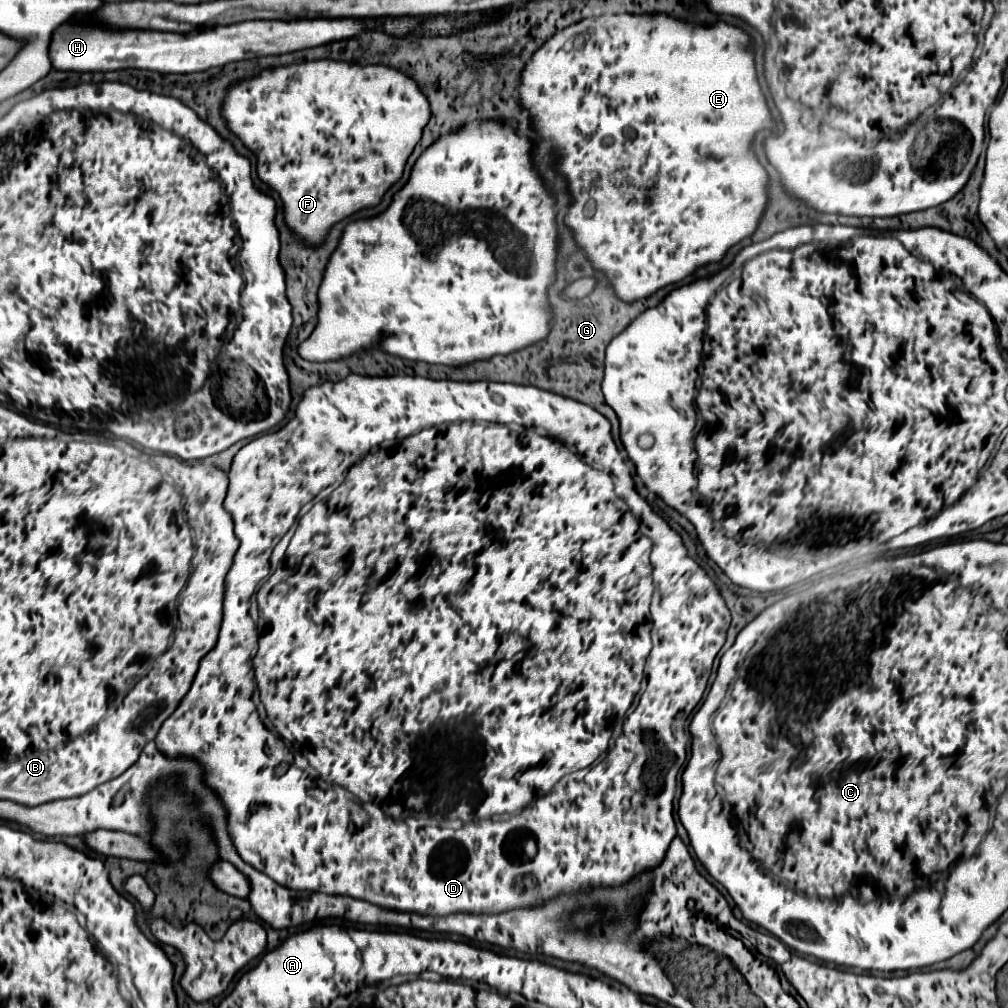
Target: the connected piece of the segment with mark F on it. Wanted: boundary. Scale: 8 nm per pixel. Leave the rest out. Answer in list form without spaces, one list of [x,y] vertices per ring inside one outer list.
[[[328,59],[292,63],[286,67],[272,67],[272,69],[264,69],[264,73],[260,73],[256,77],[248,77],[248,81],[238,81],[236,85],[228,87],[228,93],[224,95],[224,105],[222,105],[220,113],[226,119],[226,127],[244,143],[244,147],[248,147],[256,155],[256,173],[258,173],[260,181],[264,181],[270,189],[274,189],[280,195],[282,209],[284,209],[284,223],[308,247],[324,243],[330,229],[338,221],[346,219],[366,207],[368,209],[376,207],[382,201],[384,193],[396,181],[400,181],[400,177],[404,173],[404,165],[406,165],[410,153],[414,151],[414,147],[418,145],[418,141],[422,139],[424,125],[430,121],[428,99],[424,97],[422,89],[416,85],[416,81],[412,77],[400,73],[398,69],[386,69],[386,65],[352,65],[348,61],[328,61]]]

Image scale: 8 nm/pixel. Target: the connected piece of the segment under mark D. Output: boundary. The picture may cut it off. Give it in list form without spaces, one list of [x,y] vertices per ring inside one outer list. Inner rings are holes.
[[[348,375],[348,377],[346,377],[346,379],[342,379],[342,381],[336,381],[336,383],[330,383],[330,381],[326,381],[326,383],[322,383],[322,385],[316,385],[316,387],[310,387],[310,389],[306,389],[306,391],[304,391],[304,393],[302,393],[302,399],[300,399],[300,403],[298,403],[298,405],[296,405],[296,413],[294,413],[294,417],[292,417],[292,419],[290,419],[290,421],[288,421],[288,423],[286,423],[286,425],[284,425],[284,427],[282,427],[282,429],[280,429],[280,431],[276,431],[276,433],[266,433],[266,435],[260,435],[260,437],[256,437],[256,439],[252,439],[252,441],[250,441],[250,443],[246,443],[246,445],[244,445],[244,447],[242,447],[242,449],[240,449],[240,451],[238,451],[238,453],[236,453],[236,455],[234,455],[234,459],[232,459],[232,465],[230,465],[230,471],[228,471],[228,479],[230,479],[230,485],[228,485],[228,495],[226,495],[226,501],[224,501],[224,507],[226,507],[226,511],[228,511],[228,513],[230,513],[230,515],[232,515],[232,519],[234,519],[234,533],[236,533],[236,537],[238,537],[238,541],[240,541],[240,547],[238,547],[238,551],[236,551],[236,555],[234,555],[234,563],[232,563],[232,567],[230,567],[230,571],[228,571],[228,577],[226,577],[226,597],[224,597],[224,621],[222,621],[222,629],[220,629],[220,637],[218,637],[218,643],[216,643],[216,647],[214,647],[214,649],[212,649],[212,651],[210,651],[210,653],[208,653],[208,655],[204,655],[204,657],[202,657],[202,661],[200,661],[200,669],[198,669],[198,673],[196,673],[196,679],[194,679],[194,683],[192,683],[192,687],[190,687],[190,693],[188,693],[188,695],[184,695],[184,699],[182,699],[182,701],[180,701],[180,705],[178,705],[178,707],[176,707],[176,711],[174,711],[174,713],[172,713],[172,715],[170,715],[170,717],[168,717],[168,719],[166,719],[166,721],[164,721],[164,723],[162,723],[162,727],[160,727],[160,733],[158,733],[158,735],[156,735],[156,745],[158,745],[158,749],[160,749],[160,751],[162,751],[162,753],[164,753],[164,755],[166,755],[166,757],[178,757],[178,755],[186,755],[186,757],[196,757],[196,759],[198,759],[198,761],[200,761],[200,763],[202,763],[202,765],[204,765],[204,769],[206,769],[206,783],[208,783],[208,785],[210,785],[210,787],[212,787],[212,789],[216,789],[216,791],[218,791],[218,795],[220,795],[220,797],[222,797],[222,801],[224,801],[224,807],[226,807],[226,809],[228,809],[228,813],[230,813],[230,835],[232,835],[232,839],[234,839],[234,843],[236,843],[236,849],[238,849],[238,853],[240,853],[240,857],[242,857],[242,859],[244,859],[244,861],[246,861],[246,863],[250,863],[250,865],[252,865],[252,867],[256,867],[256,869],[260,869],[260,871],[262,871],[262,873],[266,873],[266,875],[268,875],[268,877],[272,877],[272,879],[274,879],[274,881],[276,881],[276,883],[280,883],[280,885],[284,885],[284,887],[290,887],[290,889],[308,889],[308,891],[320,891],[320,893],[340,893],[340,895],[350,895],[350,897],[360,897],[360,899],[362,899],[362,901],[368,901],[368,903],[374,903],[374,905],[380,905],[380,907],[386,907],[386,909],[396,909],[396,911],[416,911],[416,913],[422,913],[422,915],[440,915],[440,917],[442,917],[442,915],[450,915],[450,913],[456,913],[456,911],[466,911],[466,913],[502,913],[502,911],[508,911],[508,909],[514,909],[514,907],[524,907],[524,905],[538,905],[538,903],[542,903],[542,901],[546,901],[546,899],[550,899],[550,897],[554,897],[554,895],[558,895],[558,893],[560,893],[560,891],[566,891],[566,893],[572,893],[572,891],[578,891],[578,889],[590,889],[590,887],[596,887],[596,885],[620,885],[620,883],[624,883],[624,881],[628,881],[628,879],[630,879],[630,877],[634,877],[634,875],[636,875],[636,873],[640,873],[640,871],[644,871],[644,869],[650,869],[650,867],[656,867],[656,865],[658,865],[658,863],[660,863],[660,861],[662,861],[662,859],[664,859],[664,853],[666,853],[666,851],[668,851],[668,845],[670,845],[670,841],[672,841],[672,839],[674,839],[674,837],[676,837],[676,825],[674,825],[674,815],[672,815],[672,799],[674,799],[674,791],[676,791],[676,775],[678,775],[678,771],[680,771],[680,767],[682,767],[682,765],[684,765],[684,761],[686,761],[686,735],[684,735],[684,725],[686,725],[686,719],[688,719],[688,717],[678,717],[678,713],[684,713],[684,715],[690,715],[690,713],[692,713],[692,709],[694,709],[694,707],[696,707],[696,705],[698,705],[698,701],[700,701],[700,699],[702,699],[702,693],[704,693],[704,689],[706,689],[706,685],[708,685],[708,679],[710,679],[710,671],[712,671],[712,663],[714,663],[714,657],[716,657],[716,655],[718,655],[718,651],[720,651],[720,649],[722,649],[722,645],[724,645],[724,641],[726,641],[726,631],[728,631],[728,627],[730,627],[730,624],[731,624],[731,620],[732,620],[732,618],[731,618],[731,614],[730,614],[730,611],[728,611],[728,607],[726,607],[726,603],[724,603],[724,599],[722,599],[722,595],[720,595],[720,591],[718,591],[718,587],[716,587],[716,585],[714,585],[714,581],[712,581],[712,579],[710,579],[710,577],[708,577],[708,575],[706,575],[706,571],[704,571],[704,569],[700,569],[700,567],[698,567],[698,565],[694,565],[694,569],[692,569],[692,559],[690,559],[690,557],[688,557],[688,551],[686,551],[686,547],[684,547],[684,543],[682,543],[682,537],[680,537],[680,535],[678,535],[678,533],[676,533],[676,531],[674,531],[674,529],[672,529],[672,527],[670,527],[670,525],[668,525],[668,523],[666,523],[666,520],[665,520],[665,519],[663,519],[663,518],[662,518],[662,517],[661,517],[661,516],[660,516],[660,515],[658,515],[658,514],[657,514],[657,513],[656,513],[656,512],[655,512],[655,511],[654,511],[654,510],[653,510],[653,509],[652,509],[652,507],[651,507],[651,506],[650,506],[650,504],[649,504],[649,503],[648,503],[648,502],[647,502],[647,501],[646,501],[646,500],[645,500],[645,499],[644,499],[644,498],[643,498],[643,497],[641,497],[641,496],[640,496],[640,494],[639,494],[639,493],[638,493],[638,492],[637,492],[637,490],[636,490],[636,487],[635,487],[635,485],[634,485],[634,481],[633,481],[633,479],[632,479],[632,475],[630,475],[630,471],[629,471],[629,469],[628,469],[628,466],[627,466],[627,464],[626,464],[626,462],[625,462],[625,460],[624,460],[624,459],[622,459],[622,458],[623,458],[623,457],[622,457],[622,455],[621,455],[621,453],[620,453],[620,452],[619,452],[619,450],[618,450],[618,448],[617,448],[617,446],[616,446],[616,445],[614,445],[614,439],[612,439],[612,433],[610,433],[610,421],[608,421],[608,419],[606,419],[606,417],[604,417],[604,415],[602,415],[602,413],[598,413],[598,411],[596,411],[596,409],[592,409],[592,407],[588,407],[588,405],[584,405],[584,403],[580,403],[580,401],[574,401],[574,399],[568,399],[568,397],[562,397],[562,395],[558,395],[558,393],[550,393],[550,391],[544,391],[544,389],[536,389],[536,387],[532,387],[532,385],[514,385],[514,383],[492,383],[492,381],[472,381],[472,383],[466,383],[466,381],[434,381],[434,379],[426,379],[426,377],[418,377],[418,375],[390,375],[390,377],[362,377],[362,375]],[[330,485],[338,485],[338,487],[336,487],[336,489],[334,489],[334,491],[332,491],[332,493],[330,493],[330,495],[328,495],[328,497],[326,497],[326,499],[320,499],[320,501],[316,501],[316,503],[314,503],[314,507],[312,507],[312,509],[310,509],[310,511],[308,511],[308,519],[306,519],[306,523],[304,523],[304,515],[302,515],[302,519],[300,519],[300,521],[298,521],[298,529],[296,529],[296,533],[294,533],[294,537],[292,537],[292,541],[290,541],[290,545],[288,545],[288,549],[286,549],[286,557],[284,557],[284,561],[282,561],[282,565],[280,565],[280,567],[278,567],[278,569],[276,569],[276,573],[274,573],[274,575],[272,575],[272,577],[270,577],[270,579],[268,579],[268,581],[266,581],[266,583],[264,583],[264,585],[262,585],[262,587],[260,587],[260,591],[258,591],[258,593],[256,593],[256,599],[258,599],[258,611],[260,611],[260,615],[258,615],[258,629],[260,629],[260,637],[258,637],[258,653],[256,653],[256,655],[255,655],[255,657],[254,657],[254,658],[253,658],[253,659],[252,659],[252,651],[254,651],[254,647],[256,647],[256,625],[254,625],[254,621],[252,621],[252,617],[250,617],[250,613],[248,613],[248,609],[250,609],[250,597],[252,597],[252,595],[254,595],[254,591],[256,591],[256,585],[258,585],[258,583],[260,583],[260,579],[262,579],[262,577],[266,577],[266,573],[268,573],[268,571],[270,571],[270,553],[272,553],[272,549],[274,549],[274,547],[276,547],[276,543],[278,543],[278,541],[280,541],[280,539],[282,539],[282,535],[284,535],[284,533],[286,533],[286,531],[288,531],[288,529],[290,529],[290,527],[292,527],[292,523],[294,523],[294,519],[296,519],[296,515],[298,515],[298,511],[300,511],[300,509],[302,509],[302,505],[304,505],[304,503],[308,503],[308,501],[312,501],[312,499],[314,499],[314,497],[316,497],[316,495],[318,495],[318,493],[320,493],[320,491],[322,491],[322,489],[324,489],[324,487],[330,487]],[[637,507],[640,507],[640,511],[642,511],[642,512],[641,512],[641,513],[640,513],[640,515],[639,515],[639,517],[638,517],[638,518],[637,518],[637,520],[638,520],[638,521],[636,521],[636,515],[635,515],[635,517],[634,517],[634,515],[632,515],[632,512],[634,512],[634,511],[633,511],[633,509],[636,509],[636,508],[637,508]],[[644,673],[646,673],[646,679],[648,679],[648,681],[646,681],[646,691],[644,691],[644,693],[642,693],[642,697],[640,697],[640,701],[638,701],[638,707],[636,707],[636,711],[634,711],[634,713],[630,713],[630,715],[628,715],[628,717],[626,717],[626,721],[624,721],[624,729],[622,729],[622,735],[620,735],[620,737],[618,737],[618,739],[616,739],[616,741],[614,741],[614,747],[612,747],[612,749],[608,749],[608,743],[610,743],[610,735],[612,735],[612,723],[614,723],[614,721],[616,721],[616,719],[618,719],[618,721],[620,721],[620,717],[624,717],[624,715],[626,715],[626,711],[628,711],[628,707],[630,707],[630,705],[632,705],[632,699],[634,699],[634,695],[636,695],[636,693],[638,693],[638,689],[640,689],[640,681],[642,681],[642,677],[644,677]],[[256,685],[257,685],[257,689],[258,689],[258,690],[259,690],[259,692],[260,692],[260,697],[262,697],[262,703],[264,703],[264,707],[266,707],[266,713],[268,713],[268,717],[270,717],[270,719],[272,719],[272,723],[274,723],[274,727],[276,727],[276,731],[278,731],[278,733],[280,733],[280,735],[278,735],[278,733],[276,733],[276,731],[270,731],[270,729],[266,729],[266,727],[264,727],[264,723],[262,723],[262,721],[260,721],[260,715],[258,715],[258,709],[256,709],[256,705],[254,705],[254,701],[252,701],[252,695],[254,695],[254,687],[256,687]],[[282,737],[284,737],[284,741],[288,741],[288,745],[292,745],[292,749],[294,749],[294,751],[298,751],[298,753],[302,753],[302,755],[306,755],[306,759],[308,759],[308,761],[310,761],[310,765],[312,765],[312,767],[314,767],[314,769],[316,769],[316,771],[318,771],[318,773],[320,773],[320,777],[322,777],[322,779],[324,779],[324,781],[318,781],[318,779],[312,779],[312,777],[308,777],[308,775],[306,775],[306,773],[304,773],[304,771],[302,771],[302,769],[298,769],[298,767],[296,767],[296,765],[294,765],[294,753],[292,753],[292,751],[290,751],[290,749],[288,749],[288,747],[286,747],[286,745],[284,745],[284,741],[282,741]],[[420,763],[424,763],[424,765],[438,765],[438,767],[440,767],[440,769],[444,769],[444,771],[446,771],[446,773],[444,773],[444,785],[442,785],[442,777],[440,777],[440,779],[436,779],[436,783],[434,783],[434,781],[428,781],[428,779],[424,779],[424,777],[418,777],[418,775],[416,775],[416,773],[418,773],[418,765],[420,765]],[[430,789],[446,789],[446,791],[450,791],[450,797],[460,797],[460,799],[466,799],[466,801],[470,801],[470,803],[472,803],[472,807],[474,807],[474,811],[476,811],[476,813],[478,813],[478,811],[492,811],[492,815],[496,815],[496,817],[494,817],[494,819],[490,819],[490,817],[486,817],[486,819],[478,819],[478,817],[476,817],[476,819],[474,819],[474,821],[470,821],[470,823],[464,823],[464,825],[462,825],[462,827],[460,827],[460,829],[444,829],[444,827],[418,827],[418,829],[410,829],[410,827],[408,827],[408,825],[406,825],[406,817],[416,817],[416,815],[418,815],[418,813],[420,813],[420,811],[424,811],[424,809],[426,809],[426,807],[422,807],[422,803],[424,803],[424,801],[428,801],[428,791],[430,791]],[[362,801],[372,801],[372,803],[376,803],[376,805],[378,805],[378,807],[382,807],[382,811],[384,811],[384,815],[386,815],[386,817],[384,817],[384,821],[372,821],[372,807],[370,807],[370,805],[372,805],[372,803],[366,803],[366,805],[364,805],[364,803],[362,803]],[[502,813],[510,813],[510,815],[512,815],[512,813],[514,813],[514,815],[512,815],[512,817],[510,817],[510,819],[508,819],[508,821],[506,821],[506,819],[500,819],[500,815],[502,815]],[[526,835],[528,835],[528,837],[534,837],[534,841],[536,841],[536,847],[538,847],[538,851],[536,851],[536,855],[534,855],[534,857],[528,857],[528,855],[526,855]]]

